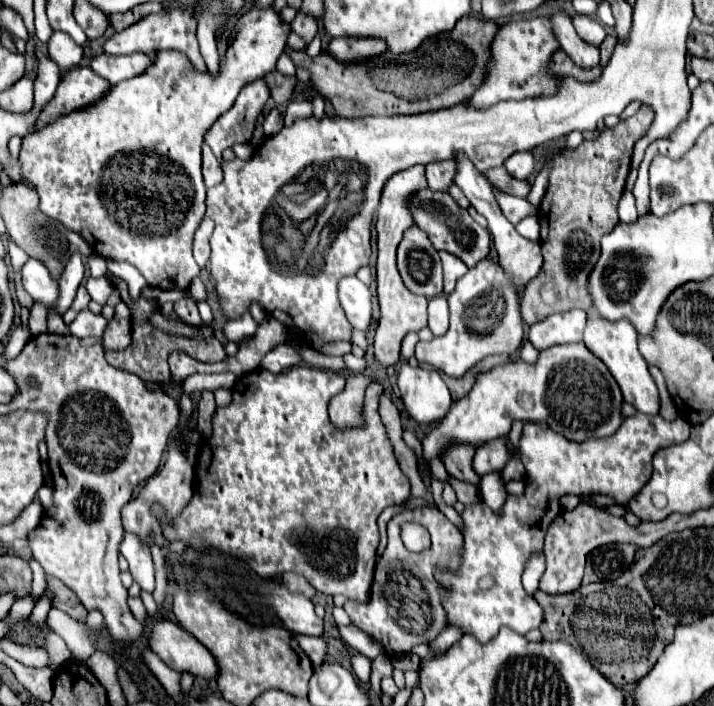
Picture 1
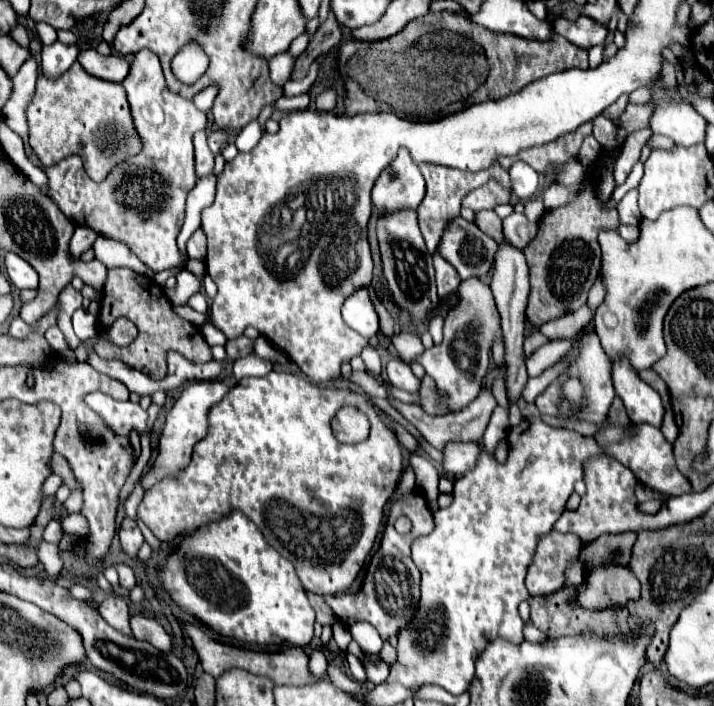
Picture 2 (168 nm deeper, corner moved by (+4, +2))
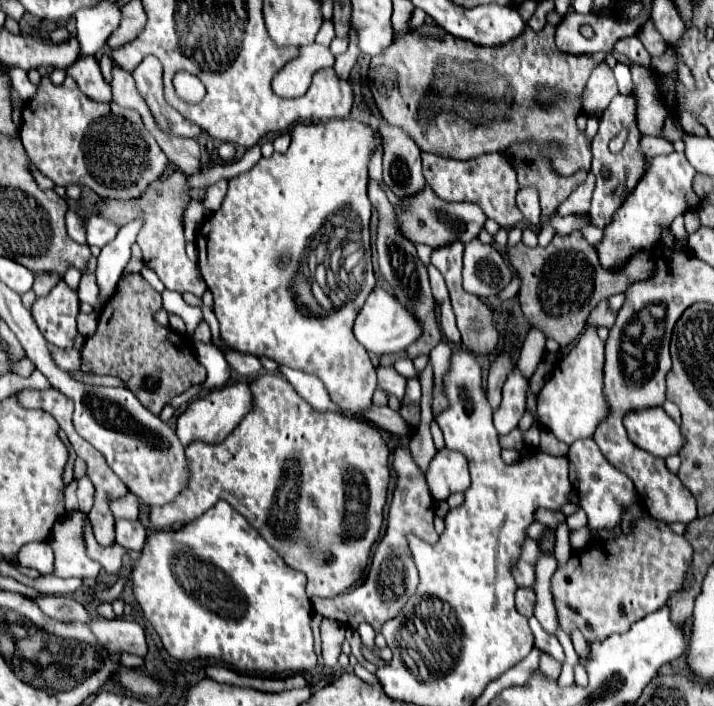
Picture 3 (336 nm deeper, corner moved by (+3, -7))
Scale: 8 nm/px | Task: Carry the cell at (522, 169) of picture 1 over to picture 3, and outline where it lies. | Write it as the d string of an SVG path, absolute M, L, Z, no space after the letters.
M523 187L523 189L517 191L517 207L523 213L527 223L533 223L533 225L541 223L539 191L535 187Z

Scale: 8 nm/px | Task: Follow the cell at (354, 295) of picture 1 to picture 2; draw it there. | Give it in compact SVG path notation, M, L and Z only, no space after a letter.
M368 288L356 290L344 302L344 306L342 306L342 318L344 318L344 322L352 330L356 330L358 334L362 334L364 338L372 338L380 330L378 314L376 314L376 308L372 304Z

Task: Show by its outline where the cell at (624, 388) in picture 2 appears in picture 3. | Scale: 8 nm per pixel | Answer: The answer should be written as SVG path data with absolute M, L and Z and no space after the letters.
M647 407L629 411L623 419L629 439L649 451L655 457L669 457L679 453L683 437L675 421L663 411L663 407Z

